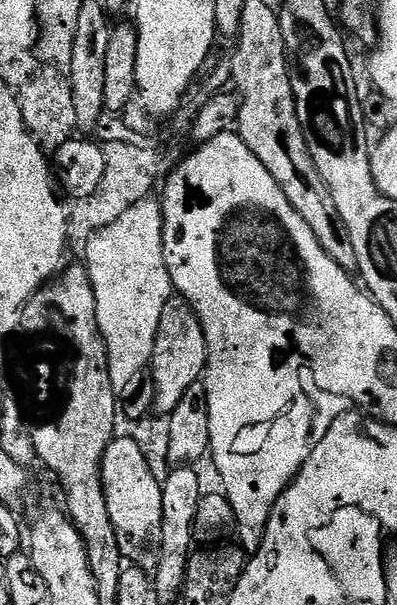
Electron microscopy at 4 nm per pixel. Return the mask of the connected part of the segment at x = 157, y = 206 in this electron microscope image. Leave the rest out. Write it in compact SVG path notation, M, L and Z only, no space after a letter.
M148 197L137 201L122 213L119 220L107 228L92 232L85 241L85 247L87 247L85 266L97 301L97 325L107 346L109 381L113 381L113 389L117 393L125 389L125 384L131 378L137 377L137 373L148 370L151 357L155 353L155 341L161 335L159 326L165 323L165 305L173 294L169 269L165 261L163 208L160 200Z

